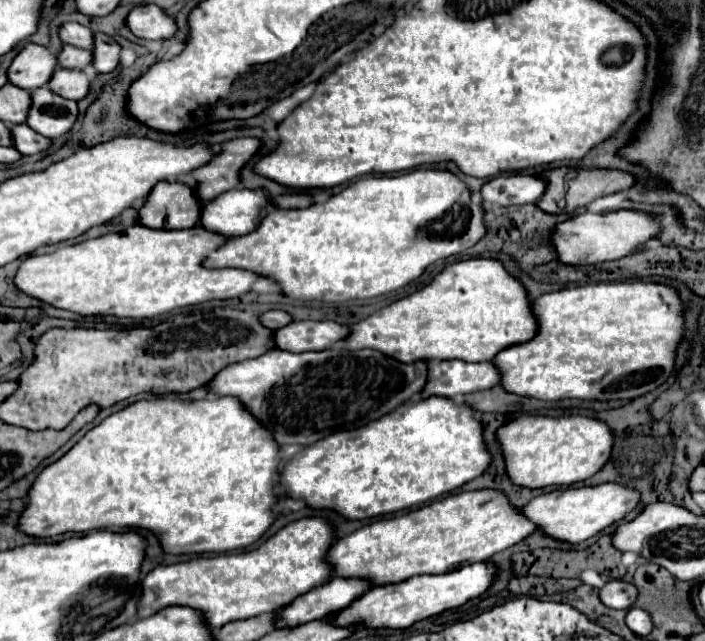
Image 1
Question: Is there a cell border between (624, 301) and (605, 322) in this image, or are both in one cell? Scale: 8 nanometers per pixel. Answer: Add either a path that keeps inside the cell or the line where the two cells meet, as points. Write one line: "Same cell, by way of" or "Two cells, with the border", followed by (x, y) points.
Same cell, by way of (608, 306)

